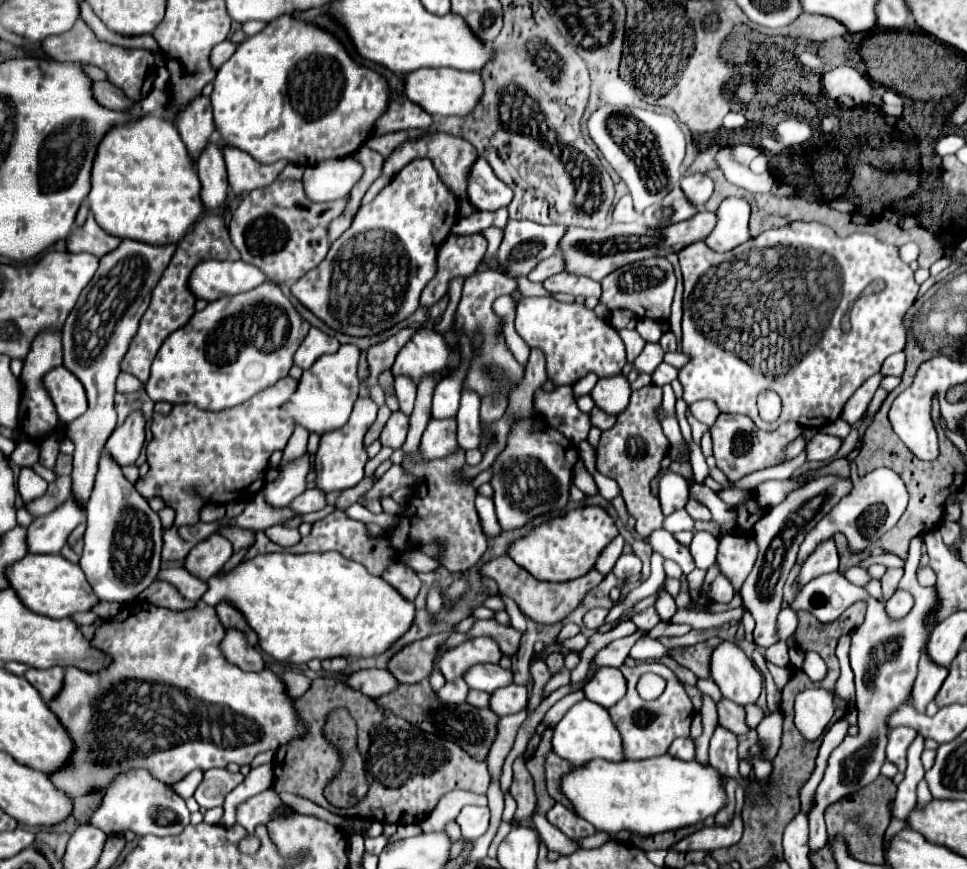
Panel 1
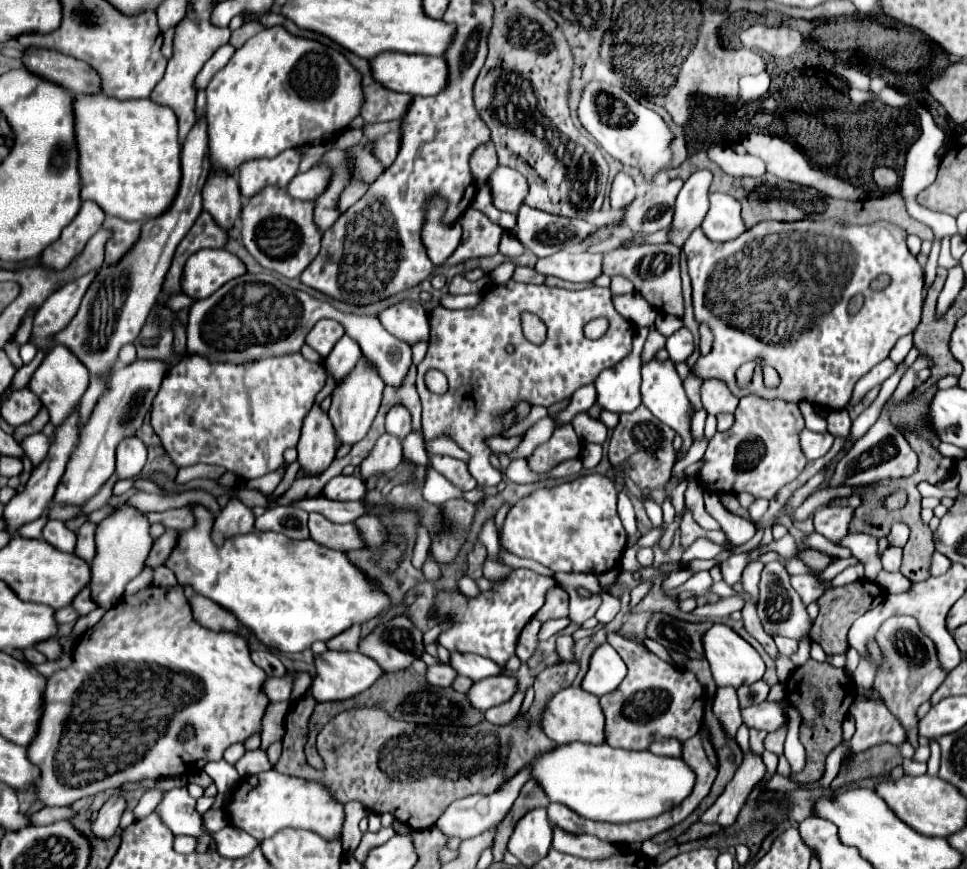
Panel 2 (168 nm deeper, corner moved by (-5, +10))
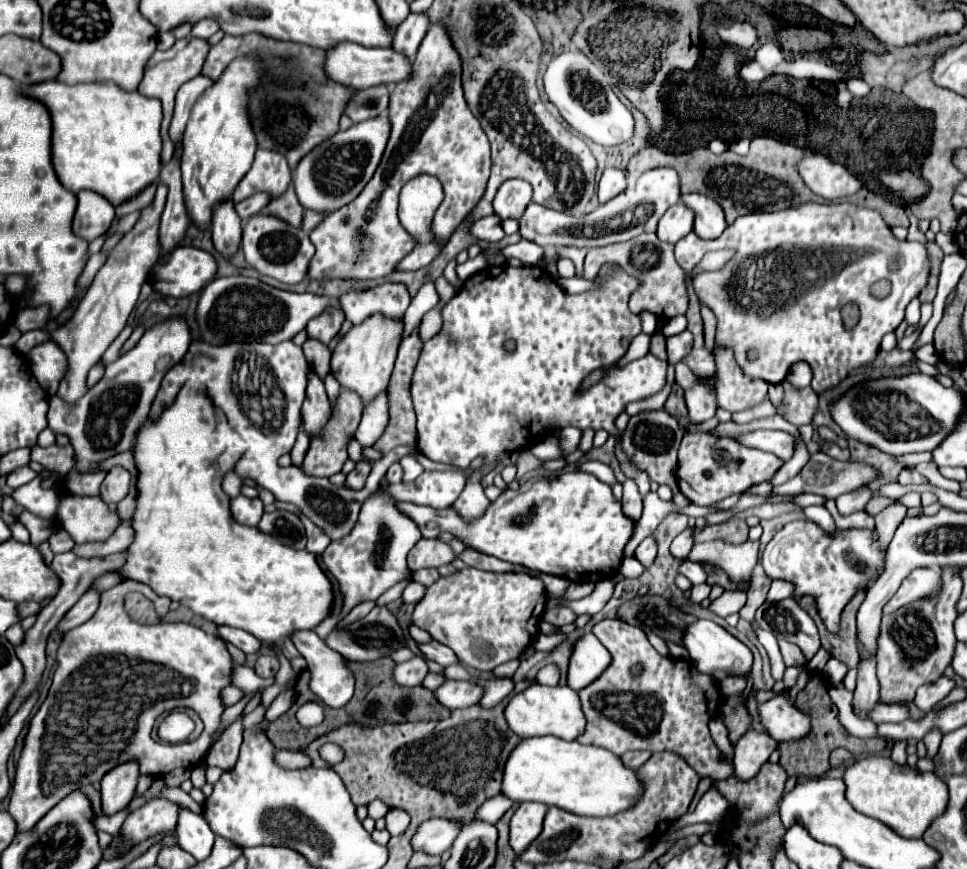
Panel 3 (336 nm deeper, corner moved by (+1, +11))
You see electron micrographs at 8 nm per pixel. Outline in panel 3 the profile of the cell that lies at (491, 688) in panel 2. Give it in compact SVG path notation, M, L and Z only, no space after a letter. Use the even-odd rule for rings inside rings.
M446 680L440 688L434 690L438 702L446 706L448 710L456 708L466 708L472 704L478 704L482 696L482 688L472 684L472 682L458 682L458 680Z

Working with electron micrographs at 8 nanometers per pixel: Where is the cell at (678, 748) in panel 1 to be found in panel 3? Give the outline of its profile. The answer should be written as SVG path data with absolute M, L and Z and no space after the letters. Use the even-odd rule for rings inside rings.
M626 752L626 754L622 754L620 758L622 758L622 762L626 762L630 768L638 770L638 768L650 758L650 752Z

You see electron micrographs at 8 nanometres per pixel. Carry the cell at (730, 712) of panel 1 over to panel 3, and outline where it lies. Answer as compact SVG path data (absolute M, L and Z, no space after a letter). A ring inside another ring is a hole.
M776 696L758 708L766 732L776 742L800 740L810 732L810 716L790 704L786 698Z

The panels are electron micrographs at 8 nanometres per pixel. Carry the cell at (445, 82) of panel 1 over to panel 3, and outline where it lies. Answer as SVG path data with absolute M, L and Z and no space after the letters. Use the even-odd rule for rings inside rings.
M340 42L338 46L326 50L324 72L342 86L370 88L378 84L396 84L400 80L406 80L412 72L412 62L390 48L366 48L358 46L356 42Z

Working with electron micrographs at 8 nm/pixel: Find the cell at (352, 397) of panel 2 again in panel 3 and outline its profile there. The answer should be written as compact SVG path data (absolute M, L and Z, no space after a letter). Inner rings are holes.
M374 314L366 318L366 322L352 326L334 348L332 372L336 380L340 382L340 386L348 390L358 390L358 394L364 398L364 404L368 404L390 382L398 346L402 342L402 326L404 326L402 318L394 322L392 318L386 318L384 314Z

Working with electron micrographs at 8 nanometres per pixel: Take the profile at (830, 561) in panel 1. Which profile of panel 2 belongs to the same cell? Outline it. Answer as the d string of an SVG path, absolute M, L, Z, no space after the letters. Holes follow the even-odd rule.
M822 507L814 513L814 527L816 533L824 535L834 545L840 545L840 541L848 533L848 523L852 519L854 509L848 507Z

